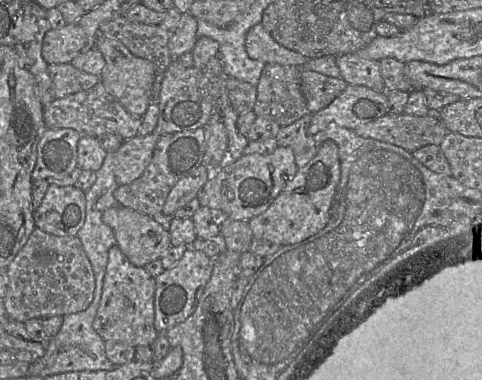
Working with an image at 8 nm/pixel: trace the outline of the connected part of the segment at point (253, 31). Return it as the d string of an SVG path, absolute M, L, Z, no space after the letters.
M261 23L249 29L245 39L245 49L253 60L266 64L280 64L302 67L308 58L277 43Z

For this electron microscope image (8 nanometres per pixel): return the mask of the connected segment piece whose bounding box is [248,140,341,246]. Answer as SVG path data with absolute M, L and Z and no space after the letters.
M326 140L317 155L305 166L298 168L295 176L289 180L268 209L248 221L255 239L267 240L281 246L299 243L319 233L328 223L330 208L340 180L340 162L338 146L332 140Z

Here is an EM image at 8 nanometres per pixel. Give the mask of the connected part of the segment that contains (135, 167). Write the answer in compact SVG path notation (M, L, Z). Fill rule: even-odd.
M153 132L123 141L115 151L114 173L119 186L130 184L142 175L152 159L159 137Z

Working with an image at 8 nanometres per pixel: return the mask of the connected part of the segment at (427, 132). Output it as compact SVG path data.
M387 113L354 131L360 137L393 144L410 153L427 145L440 146L449 132L437 113L426 116Z

